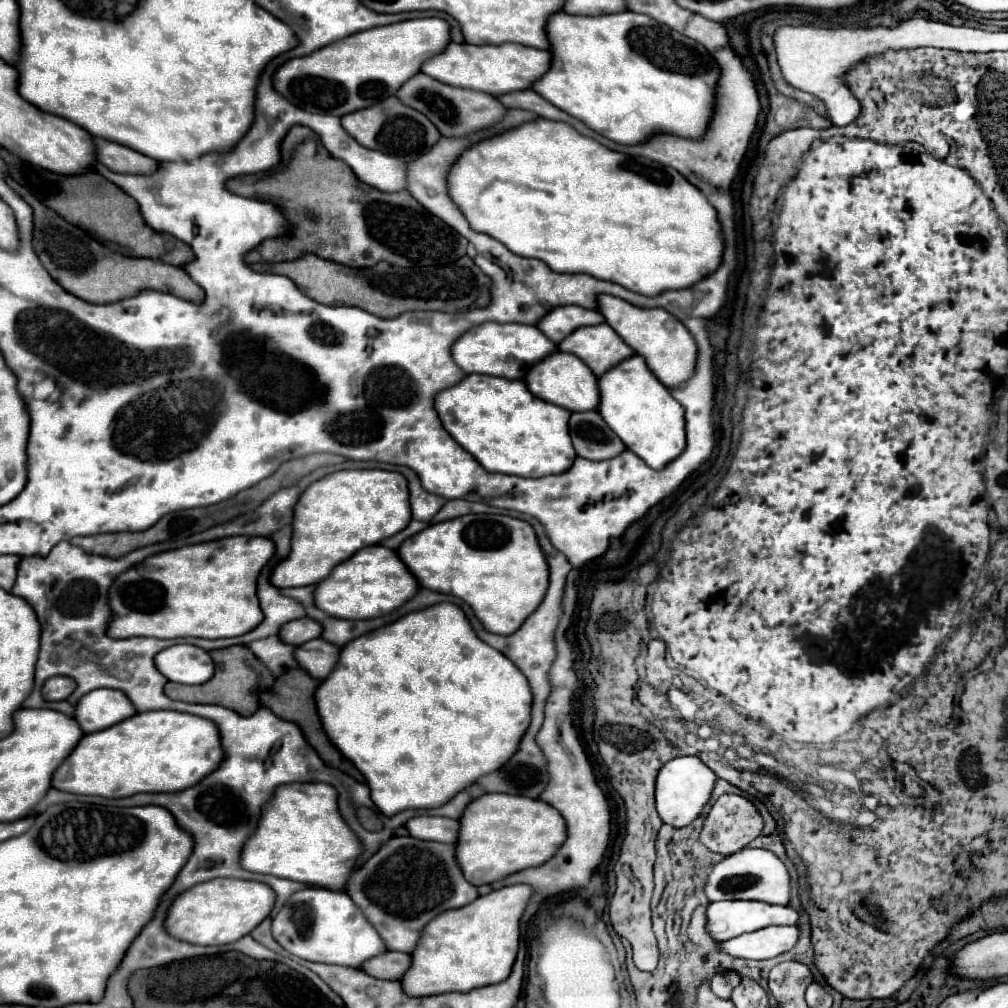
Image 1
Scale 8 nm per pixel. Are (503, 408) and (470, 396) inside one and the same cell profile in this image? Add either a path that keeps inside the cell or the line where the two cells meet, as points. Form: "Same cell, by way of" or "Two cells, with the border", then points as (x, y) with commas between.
Same cell, by way of (498, 399)

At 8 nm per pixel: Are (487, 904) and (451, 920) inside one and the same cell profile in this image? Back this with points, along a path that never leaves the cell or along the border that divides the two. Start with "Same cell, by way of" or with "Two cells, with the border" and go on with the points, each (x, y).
Same cell, by way of (469, 911)

